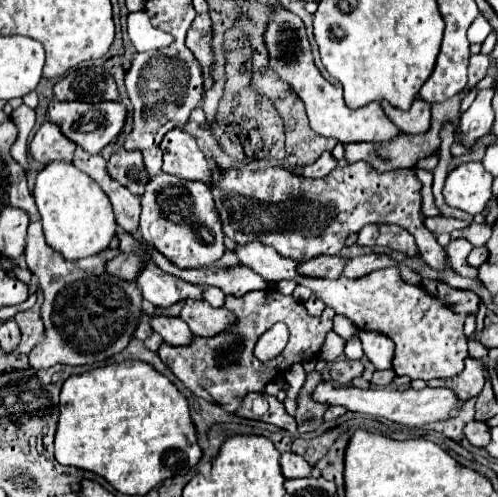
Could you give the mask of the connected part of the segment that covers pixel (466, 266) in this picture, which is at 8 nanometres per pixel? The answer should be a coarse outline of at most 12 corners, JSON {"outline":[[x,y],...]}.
{"outline":[[451,242],[445,250],[449,266],[465,278],[479,278],[467,262],[469,244]]}

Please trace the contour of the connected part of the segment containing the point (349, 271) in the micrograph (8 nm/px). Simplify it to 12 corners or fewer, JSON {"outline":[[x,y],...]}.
{"outline":[[359,256],[345,264],[345,278],[361,278],[389,268],[389,256]]}

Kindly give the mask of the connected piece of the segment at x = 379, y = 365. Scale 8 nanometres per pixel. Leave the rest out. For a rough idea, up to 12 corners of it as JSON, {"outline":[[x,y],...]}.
{"outline":[[359,332],[363,352],[377,370],[391,368],[393,344],[379,332]]}

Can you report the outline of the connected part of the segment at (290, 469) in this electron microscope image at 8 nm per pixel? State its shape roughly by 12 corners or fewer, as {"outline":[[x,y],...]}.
{"outline":[[293,452],[281,454],[285,478],[305,478],[311,466]]}

